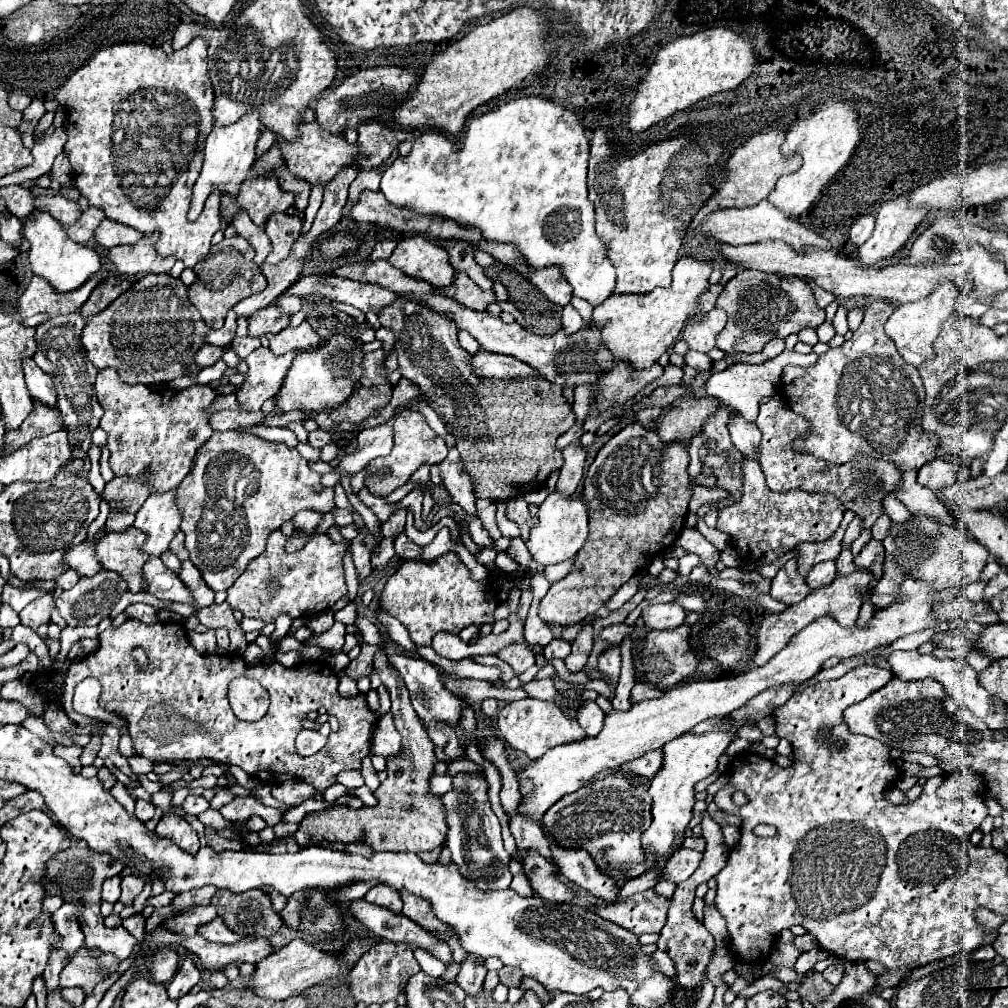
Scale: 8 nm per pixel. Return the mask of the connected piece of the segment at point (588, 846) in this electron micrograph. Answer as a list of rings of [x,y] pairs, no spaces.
[[[618,768],[616,774],[594,780],[594,784],[588,784],[558,800],[558,804],[546,812],[540,826],[554,838],[558,846],[586,850],[600,872],[608,874],[610,878],[618,880],[620,876],[626,876],[626,880],[634,880],[646,874],[650,864],[654,864],[654,856],[646,856],[642,850],[642,834],[652,820],[648,786],[648,782],[636,782],[636,774]]]

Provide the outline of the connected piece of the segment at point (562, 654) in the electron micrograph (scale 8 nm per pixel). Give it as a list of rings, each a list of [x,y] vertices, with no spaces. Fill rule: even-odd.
[[[560,638],[552,640],[552,642],[544,648],[544,656],[546,656],[546,660],[552,660],[552,658],[560,658],[560,660],[564,660],[568,654],[570,654],[570,644],[564,642],[564,640],[560,640]]]

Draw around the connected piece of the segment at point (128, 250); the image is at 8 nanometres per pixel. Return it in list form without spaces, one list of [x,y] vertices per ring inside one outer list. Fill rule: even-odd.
[[[142,236],[132,246],[114,246],[108,256],[122,274],[168,274],[174,266],[174,258],[162,258],[152,246],[150,236]]]

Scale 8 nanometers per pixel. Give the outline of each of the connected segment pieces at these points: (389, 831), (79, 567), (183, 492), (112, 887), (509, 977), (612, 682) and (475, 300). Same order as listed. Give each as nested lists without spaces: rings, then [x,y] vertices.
[[[378,650],[374,656],[374,670],[380,676],[382,684],[390,692],[392,698],[392,716],[394,726],[402,734],[402,752],[398,756],[392,756],[388,760],[388,778],[378,786],[374,792],[380,800],[374,808],[360,808],[350,810],[346,806],[330,808],[326,812],[316,812],[306,816],[300,822],[300,830],[294,834],[294,840],[300,846],[306,846],[308,838],[320,840],[332,840],[332,842],[358,842],[362,836],[366,836],[366,844],[370,844],[374,850],[382,852],[424,852],[434,850],[436,846],[442,846],[446,842],[448,824],[444,818],[444,806],[440,802],[440,796],[428,796],[428,782],[432,778],[432,766],[436,764],[432,740],[428,738],[420,718],[416,716],[410,696],[406,692],[406,686],[398,672],[394,672],[394,666],[388,662],[388,656],[384,650]]]
[[[86,542],[86,544],[78,544],[74,546],[70,552],[66,552],[66,566],[74,572],[78,572],[80,578],[86,578],[86,576],[94,576],[96,572],[102,570],[100,562],[96,560],[96,542]]]
[[[240,430],[214,432],[212,438],[198,450],[192,470],[176,490],[176,504],[182,512],[180,530],[186,534],[186,550],[190,552],[194,566],[202,572],[206,584],[214,592],[228,590],[246,570],[246,566],[264,552],[266,536],[278,530],[286,520],[292,520],[296,512],[330,512],[334,508],[334,492],[314,492],[314,488],[320,486],[318,482],[320,474],[308,468],[308,460],[304,460],[296,448],[290,448],[282,442],[266,442],[254,434],[242,434]]]
[[[112,876],[102,886],[102,900],[114,904],[118,898],[120,898],[120,876]]]
[[[504,966],[504,968],[500,970],[500,982],[506,984],[508,988],[510,988],[510,986],[518,988],[520,982],[522,982],[522,978],[524,978],[524,976],[522,976],[522,972],[518,972],[518,968],[506,968],[506,966]]]
[[[608,648],[602,652],[602,656],[598,658],[598,668],[602,672],[602,680],[606,680],[606,684],[612,688],[612,692],[616,690],[618,684],[618,676],[620,676],[620,648]]]
[[[458,272],[452,280],[450,286],[442,288],[440,294],[446,294],[450,296],[452,300],[456,300],[458,304],[470,308],[470,310],[476,310],[476,312],[486,312],[488,304],[496,302],[496,296],[494,296],[494,290],[482,290],[480,286],[476,286],[466,274]]]

